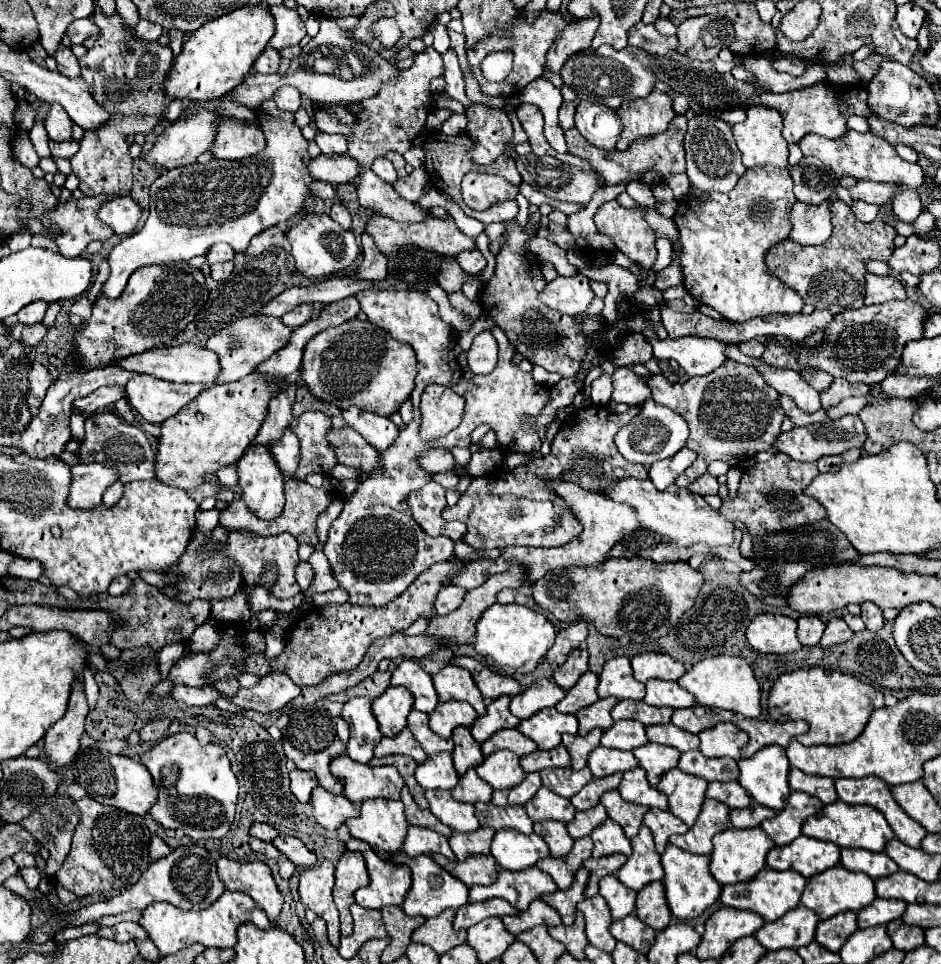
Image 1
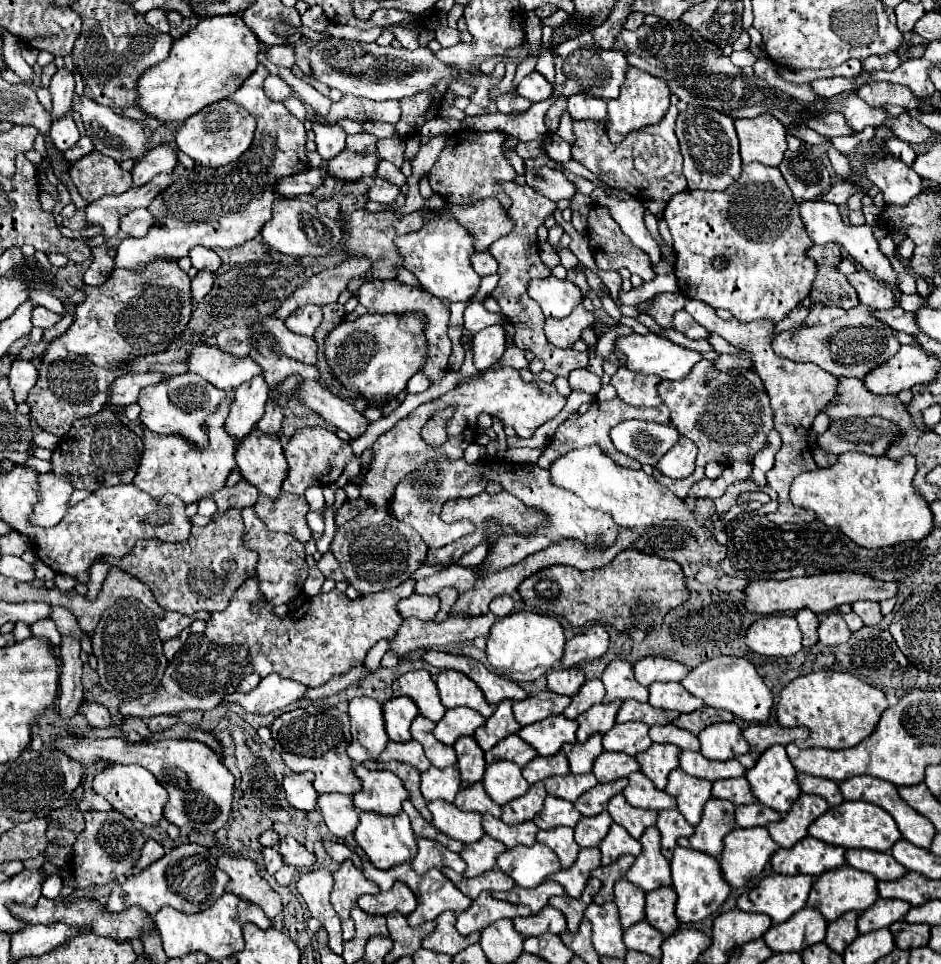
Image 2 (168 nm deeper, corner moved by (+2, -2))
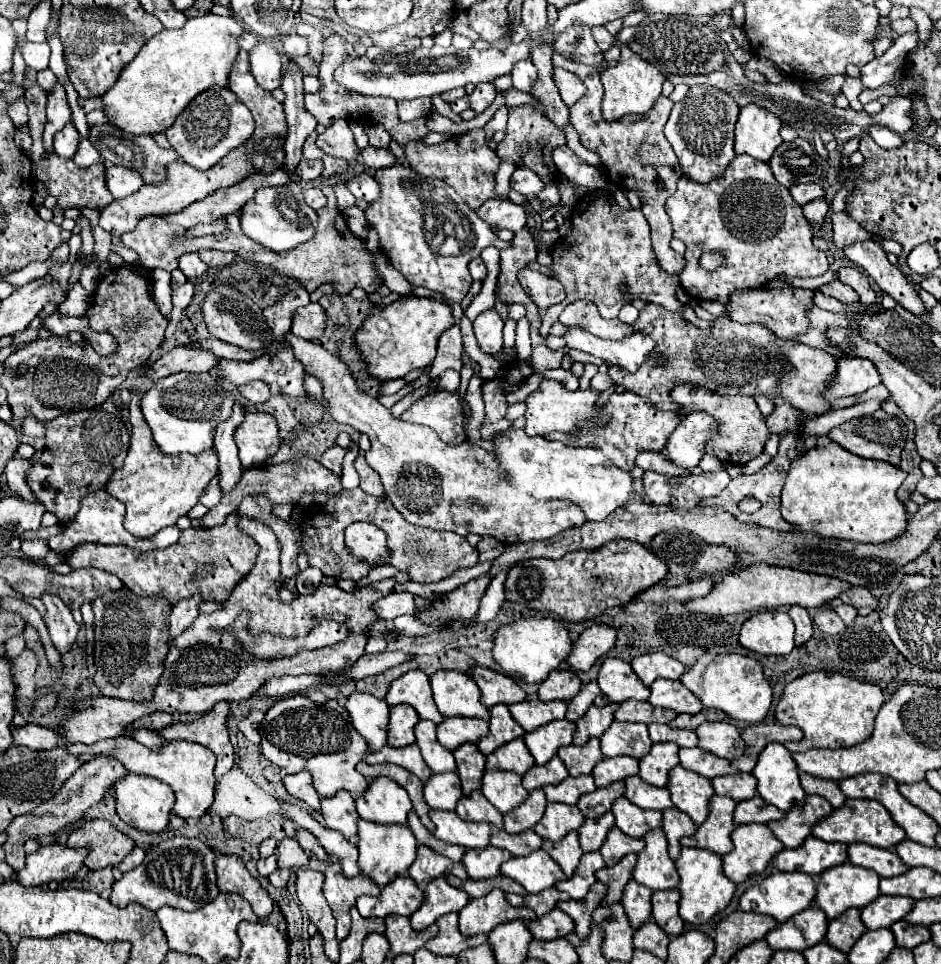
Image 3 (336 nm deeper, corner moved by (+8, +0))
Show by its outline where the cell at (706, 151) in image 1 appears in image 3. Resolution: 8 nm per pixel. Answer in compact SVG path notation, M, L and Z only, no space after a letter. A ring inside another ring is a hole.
M692 86L684 100L674 104L664 134L680 160L682 176L692 182L706 184L726 170L728 162L736 156L734 124L738 118L738 110L740 108L736 106L736 102L732 102L728 94L712 90L712 86Z

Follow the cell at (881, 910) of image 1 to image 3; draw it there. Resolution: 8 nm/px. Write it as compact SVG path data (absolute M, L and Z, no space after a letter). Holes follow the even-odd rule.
M878 896L862 908L862 922L868 930L890 928L892 922L902 920L912 910L914 900L906 896Z

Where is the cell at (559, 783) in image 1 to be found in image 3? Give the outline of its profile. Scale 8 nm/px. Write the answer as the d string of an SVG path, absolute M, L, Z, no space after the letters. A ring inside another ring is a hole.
M590 774L582 776L568 776L560 784L550 784L542 788L546 792L548 802L562 802L562 804L576 804L582 794L596 790L594 778Z

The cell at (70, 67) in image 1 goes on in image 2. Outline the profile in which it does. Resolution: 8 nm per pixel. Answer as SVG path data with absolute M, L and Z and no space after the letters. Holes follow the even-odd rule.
M68 68L58 70L52 76L52 84L50 84L50 96L52 96L52 120L58 120L62 116L70 114L70 104L74 98L74 76Z

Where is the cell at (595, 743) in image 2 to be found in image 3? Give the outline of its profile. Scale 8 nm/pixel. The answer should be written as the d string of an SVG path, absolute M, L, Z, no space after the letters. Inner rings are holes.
M590 738L584 746L562 746L558 750L560 760L566 764L568 772L572 776L580 776L580 774L590 774L594 764L602 760L602 750L600 750L600 740L598 738Z

